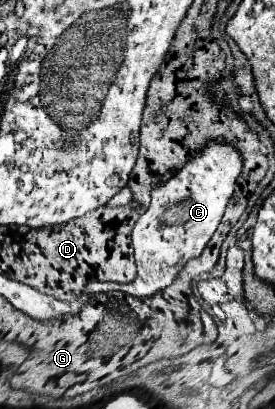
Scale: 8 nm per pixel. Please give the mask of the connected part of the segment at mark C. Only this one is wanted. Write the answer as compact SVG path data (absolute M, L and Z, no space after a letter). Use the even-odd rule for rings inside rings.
M207 140L195 158L191 158L167 184L151 192L149 210L137 220L133 228L133 248L137 258L137 278L131 284L117 284L131 296L151 296L177 276L187 260L199 256L211 240L235 182L243 170L243 154L227 140ZM143 238L143 242L139 242Z

